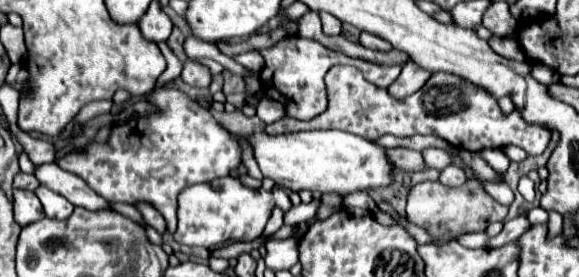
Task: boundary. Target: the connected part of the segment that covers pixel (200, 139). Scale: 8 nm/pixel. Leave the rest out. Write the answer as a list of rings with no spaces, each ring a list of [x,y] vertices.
[[[160,42],[158,46],[167,68],[157,79],[154,91],[146,97],[156,111],[132,117],[126,123],[114,123],[106,143],[92,141],[84,149],[60,159],[58,165],[82,177],[96,193],[112,203],[150,203],[166,219],[168,233],[174,233],[178,193],[194,183],[206,183],[230,175],[238,165],[242,165],[242,147],[232,133],[216,123],[210,111],[202,109],[184,91],[164,86],[166,76],[180,74],[183,66],[166,42]]]

